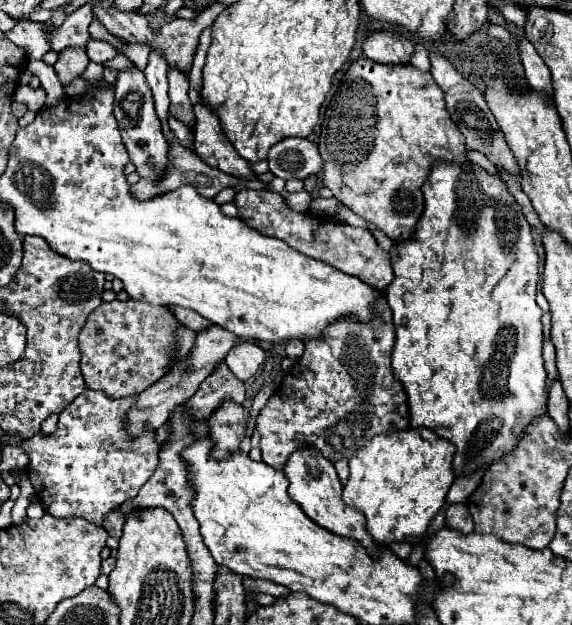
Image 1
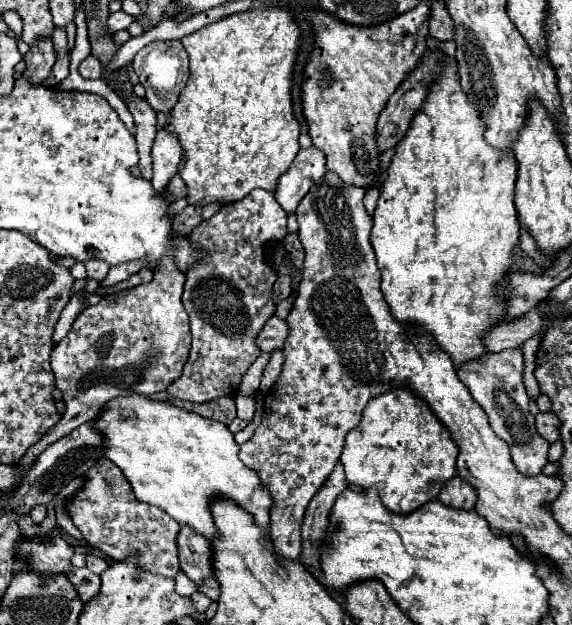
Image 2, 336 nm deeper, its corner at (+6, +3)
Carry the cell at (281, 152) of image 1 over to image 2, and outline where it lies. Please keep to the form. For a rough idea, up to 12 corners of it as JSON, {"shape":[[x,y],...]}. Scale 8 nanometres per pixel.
{"shape":[[300,149],[278,177],[276,199],[286,213],[326,173],[324,153]]}

